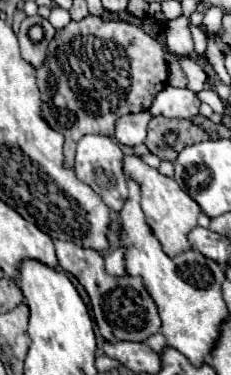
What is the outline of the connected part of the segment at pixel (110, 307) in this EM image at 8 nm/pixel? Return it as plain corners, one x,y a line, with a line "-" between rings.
53,239
57,259
63,271
71,273
77,277
77,281
87,289
91,305
93,305
93,315
99,325
101,335
107,341
143,341
145,337
157,333
161,329
161,319
157,313
157,307
143,287
139,277
123,275
119,279
107,275
105,271
105,261
97,251
91,251
87,247
79,247
71,241
61,241

